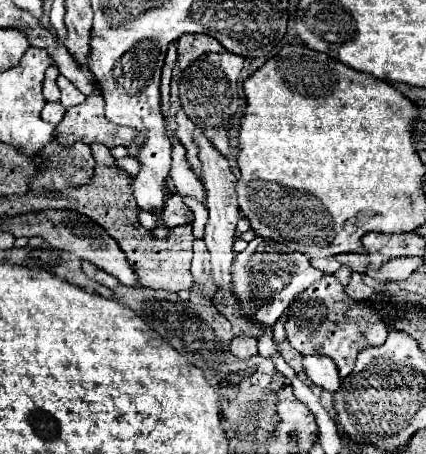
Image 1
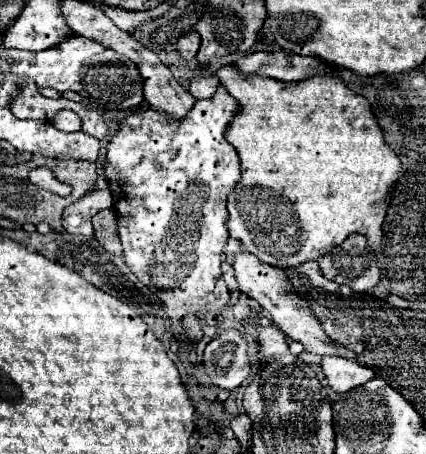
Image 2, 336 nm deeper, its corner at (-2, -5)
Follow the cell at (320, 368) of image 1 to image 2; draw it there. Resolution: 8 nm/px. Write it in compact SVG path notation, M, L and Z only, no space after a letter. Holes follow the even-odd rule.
M323 356L321 368L327 376L329 388L333 388L337 394L345 394L347 390L361 386L375 376L371 368L339 356Z

